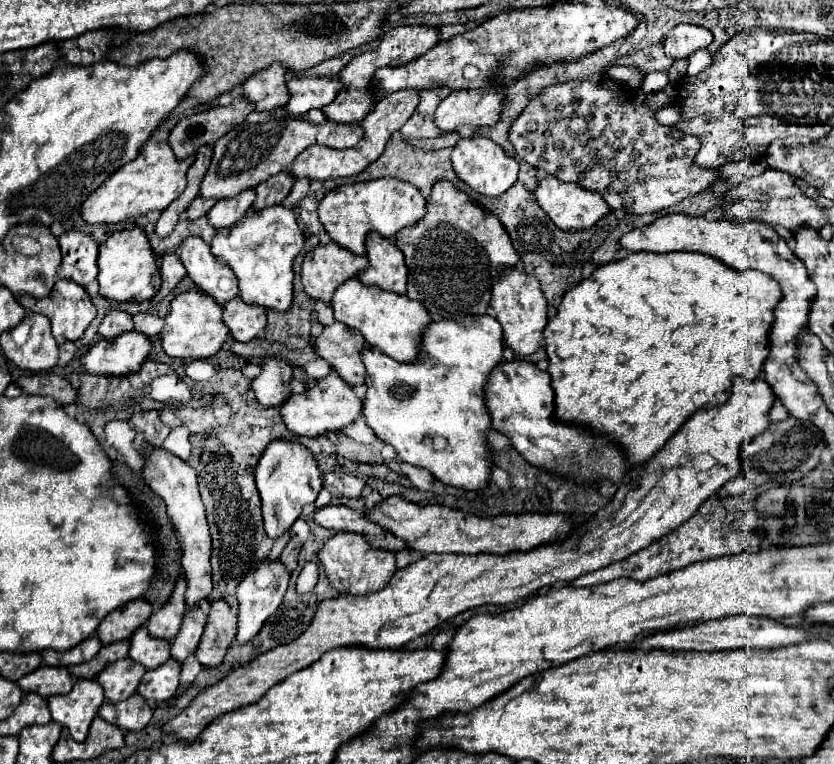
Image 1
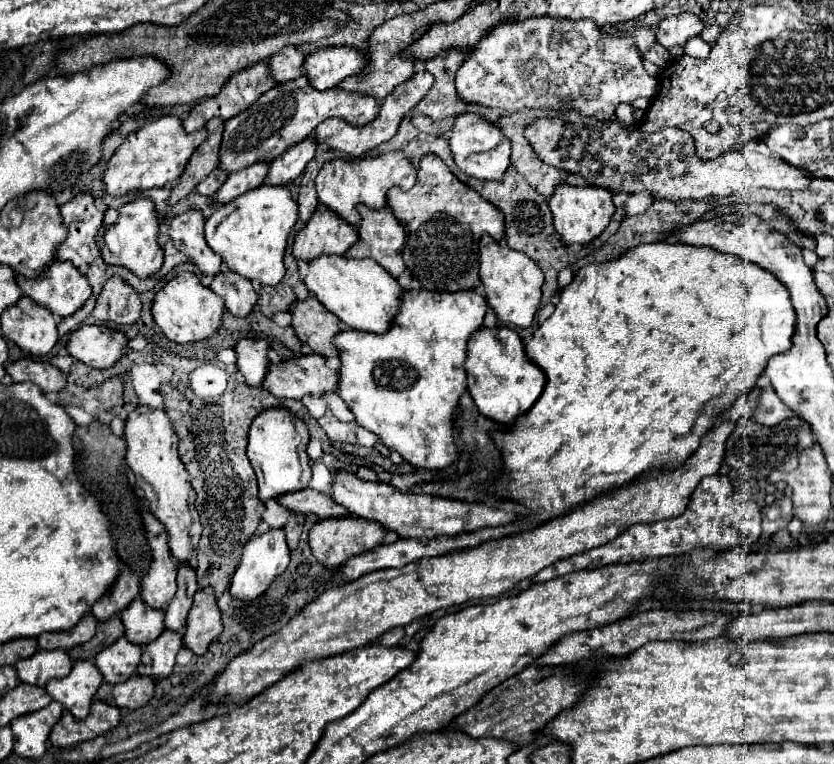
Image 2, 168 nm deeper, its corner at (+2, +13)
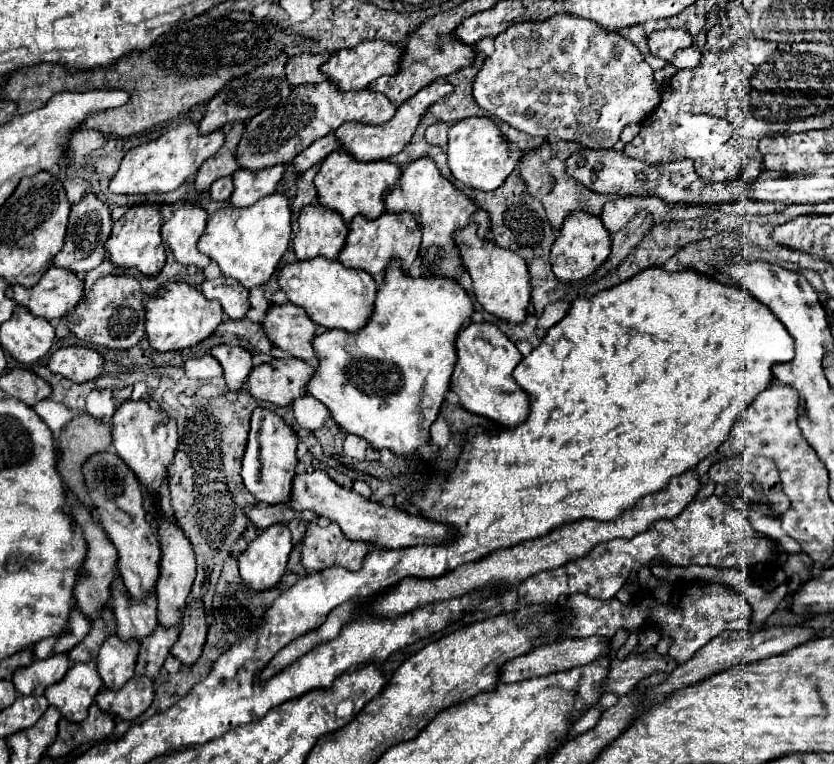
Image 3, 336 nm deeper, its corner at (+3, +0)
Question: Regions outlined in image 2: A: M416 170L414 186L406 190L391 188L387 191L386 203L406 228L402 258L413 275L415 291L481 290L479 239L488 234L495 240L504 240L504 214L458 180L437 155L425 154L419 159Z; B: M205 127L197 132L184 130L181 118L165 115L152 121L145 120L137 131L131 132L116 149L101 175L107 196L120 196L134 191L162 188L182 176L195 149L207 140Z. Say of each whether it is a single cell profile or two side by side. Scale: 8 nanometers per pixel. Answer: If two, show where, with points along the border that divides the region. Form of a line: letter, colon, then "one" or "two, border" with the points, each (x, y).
A: one
B: one

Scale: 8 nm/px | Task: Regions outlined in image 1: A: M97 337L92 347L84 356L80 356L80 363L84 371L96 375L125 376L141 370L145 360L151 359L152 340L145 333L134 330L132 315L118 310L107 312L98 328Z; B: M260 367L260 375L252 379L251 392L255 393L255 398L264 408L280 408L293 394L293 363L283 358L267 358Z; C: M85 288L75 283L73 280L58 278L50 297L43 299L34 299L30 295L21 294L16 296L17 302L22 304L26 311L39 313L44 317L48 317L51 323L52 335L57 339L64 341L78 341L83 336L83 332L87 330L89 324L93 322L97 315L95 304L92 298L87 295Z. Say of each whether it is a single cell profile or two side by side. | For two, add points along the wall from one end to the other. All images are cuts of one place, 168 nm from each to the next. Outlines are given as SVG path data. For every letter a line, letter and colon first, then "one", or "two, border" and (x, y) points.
A: two, border (133, 330), (128, 330), (111, 339), (99, 338)
B: one
C: one

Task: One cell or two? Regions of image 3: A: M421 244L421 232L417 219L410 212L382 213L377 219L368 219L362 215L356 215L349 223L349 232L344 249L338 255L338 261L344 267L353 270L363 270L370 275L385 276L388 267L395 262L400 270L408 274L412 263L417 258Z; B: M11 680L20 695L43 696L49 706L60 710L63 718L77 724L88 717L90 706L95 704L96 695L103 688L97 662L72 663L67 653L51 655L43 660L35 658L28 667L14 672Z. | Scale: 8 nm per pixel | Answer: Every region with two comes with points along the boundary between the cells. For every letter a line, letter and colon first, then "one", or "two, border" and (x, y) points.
A: one
B: two, border (72, 663), (60, 680), (51, 684), (43, 692), (43, 696)

